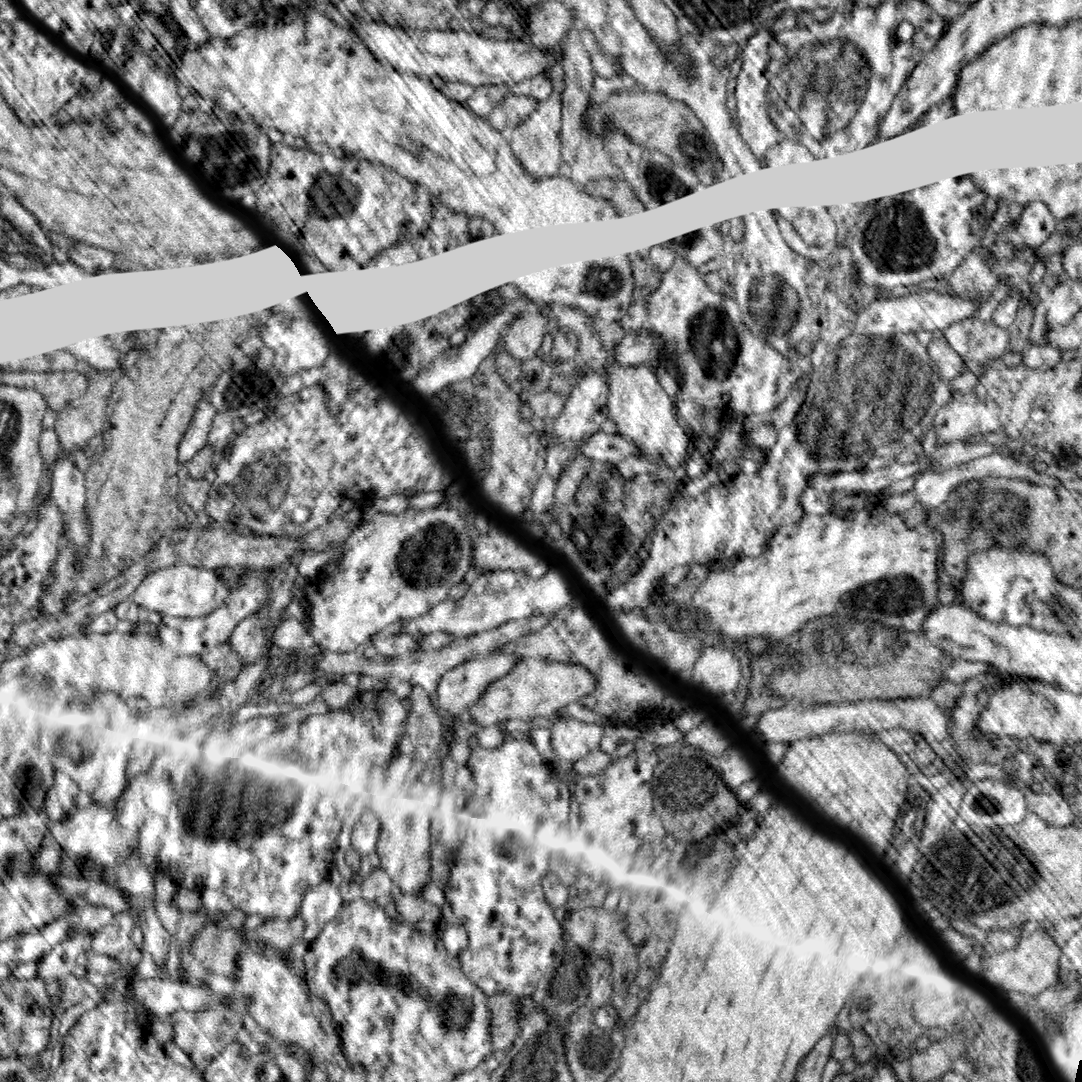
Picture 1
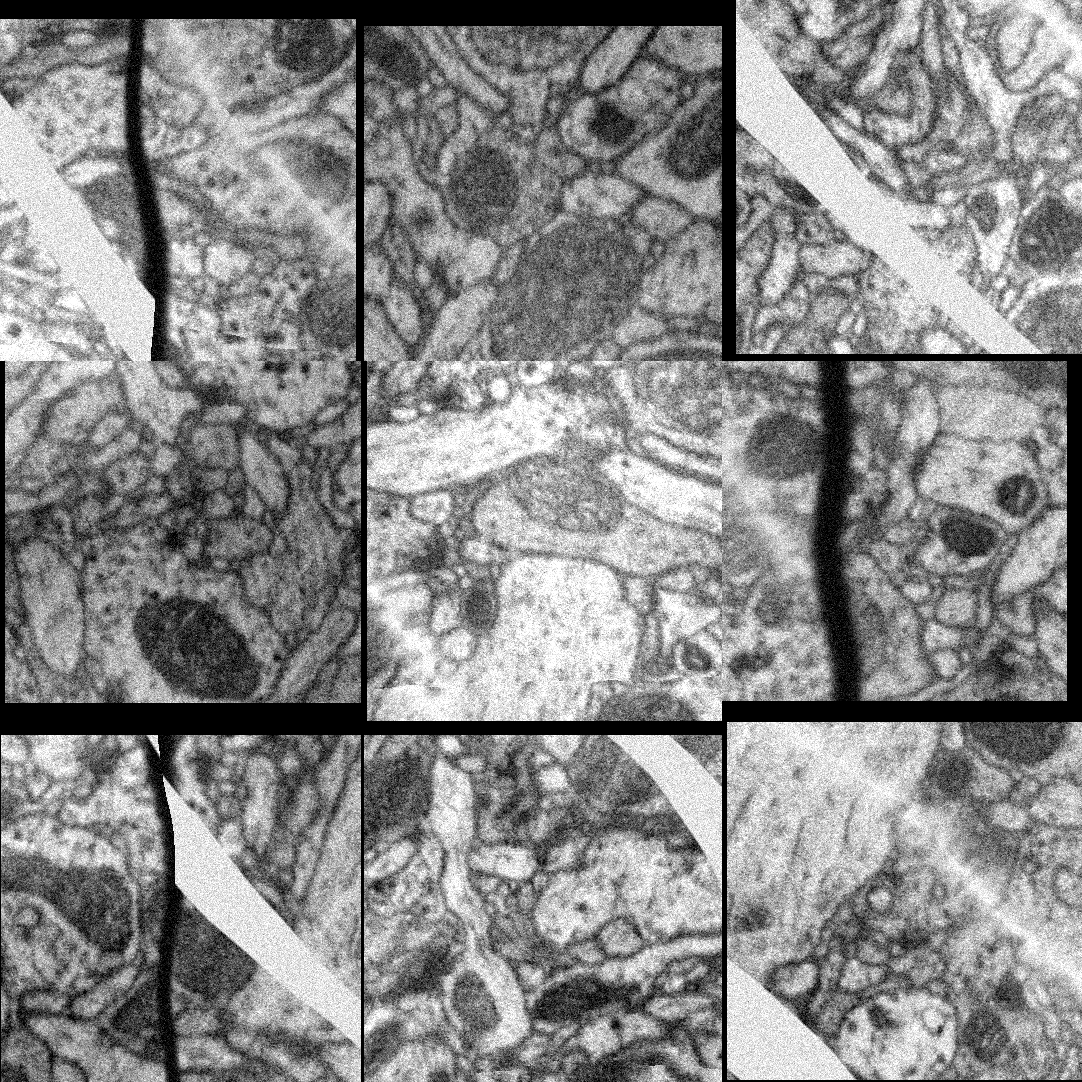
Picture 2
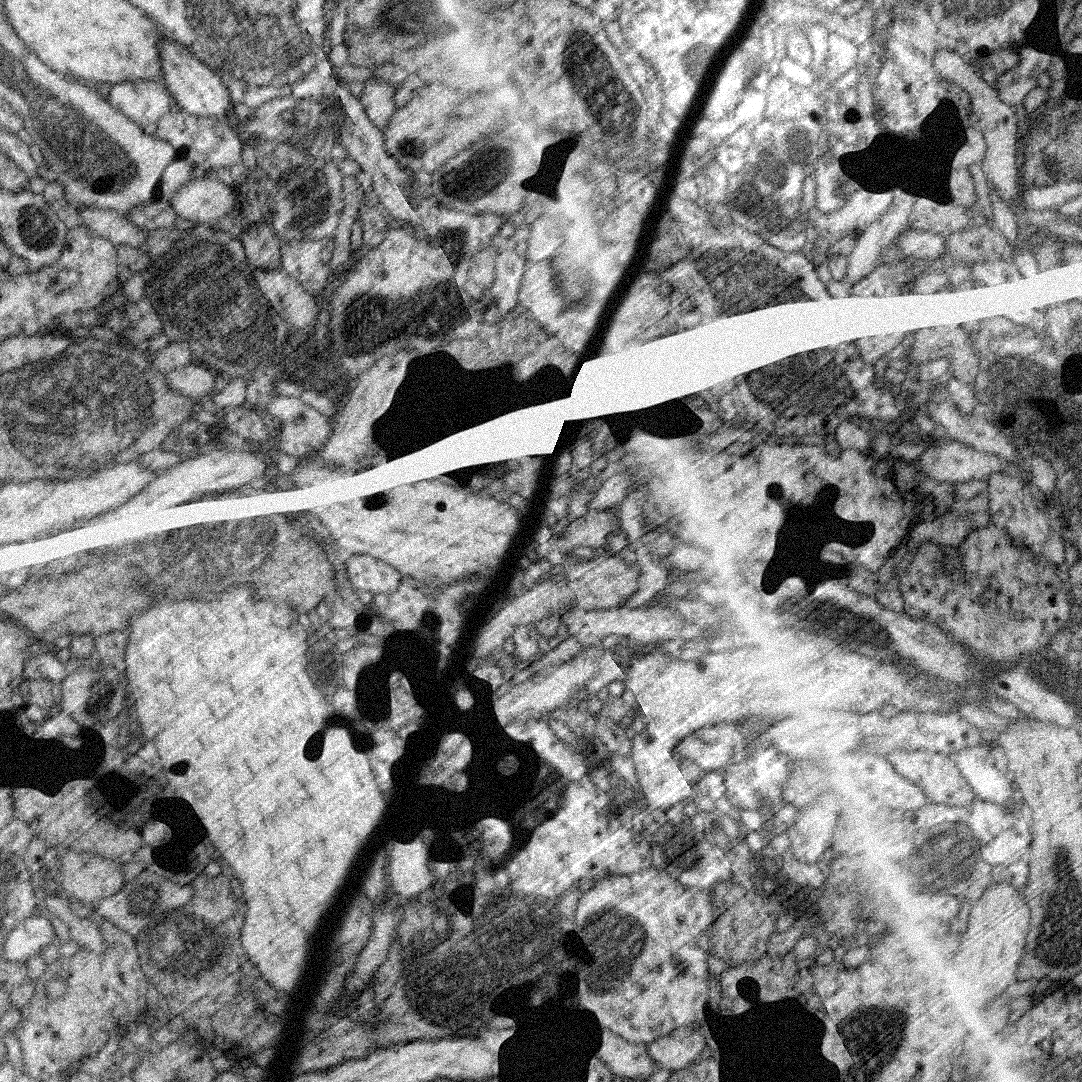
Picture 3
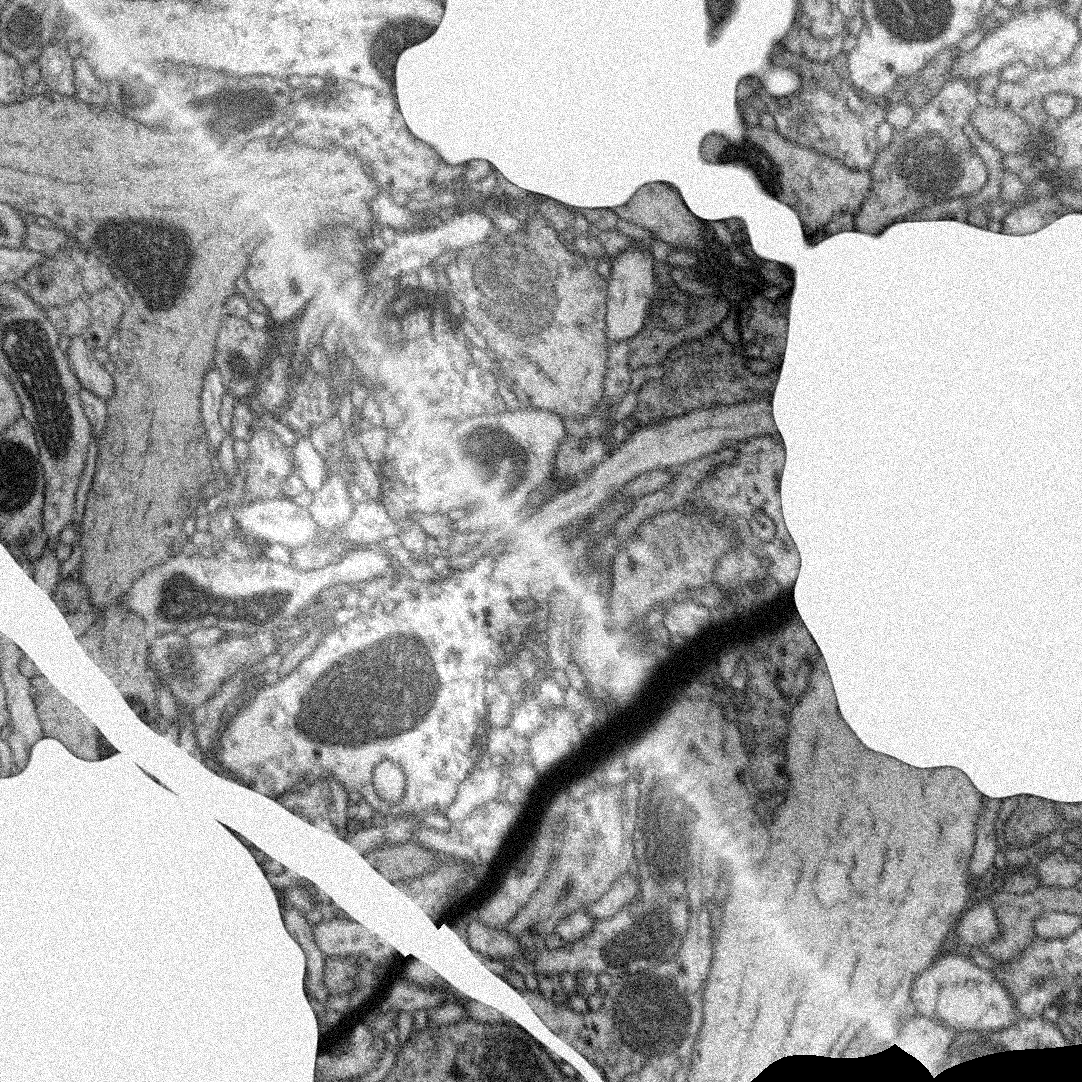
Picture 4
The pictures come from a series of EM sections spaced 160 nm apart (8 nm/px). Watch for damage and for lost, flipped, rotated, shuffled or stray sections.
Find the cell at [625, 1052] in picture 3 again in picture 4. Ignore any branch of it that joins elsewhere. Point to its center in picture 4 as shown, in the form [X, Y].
[625, 889]

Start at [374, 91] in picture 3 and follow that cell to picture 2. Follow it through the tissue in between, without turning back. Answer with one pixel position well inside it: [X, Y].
[464, 258]

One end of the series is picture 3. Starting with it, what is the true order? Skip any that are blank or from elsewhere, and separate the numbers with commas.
3, 2, 1, 4

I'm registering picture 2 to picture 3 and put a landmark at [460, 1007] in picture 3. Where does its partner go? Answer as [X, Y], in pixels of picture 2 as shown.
[203, 970]

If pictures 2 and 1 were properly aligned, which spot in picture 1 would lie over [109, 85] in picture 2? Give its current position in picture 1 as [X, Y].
[417, 548]

